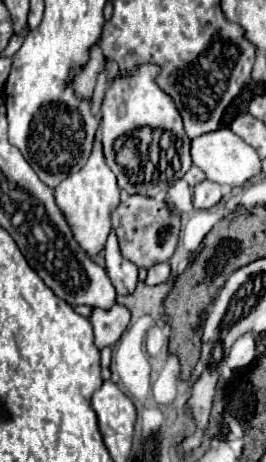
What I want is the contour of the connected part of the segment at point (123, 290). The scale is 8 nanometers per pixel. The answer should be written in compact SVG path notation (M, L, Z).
M111 230L107 244L105 244L105 262L107 262L107 274L119 294L129 294L135 288L137 282L137 266L123 258L119 250L119 240L115 236L115 230Z

